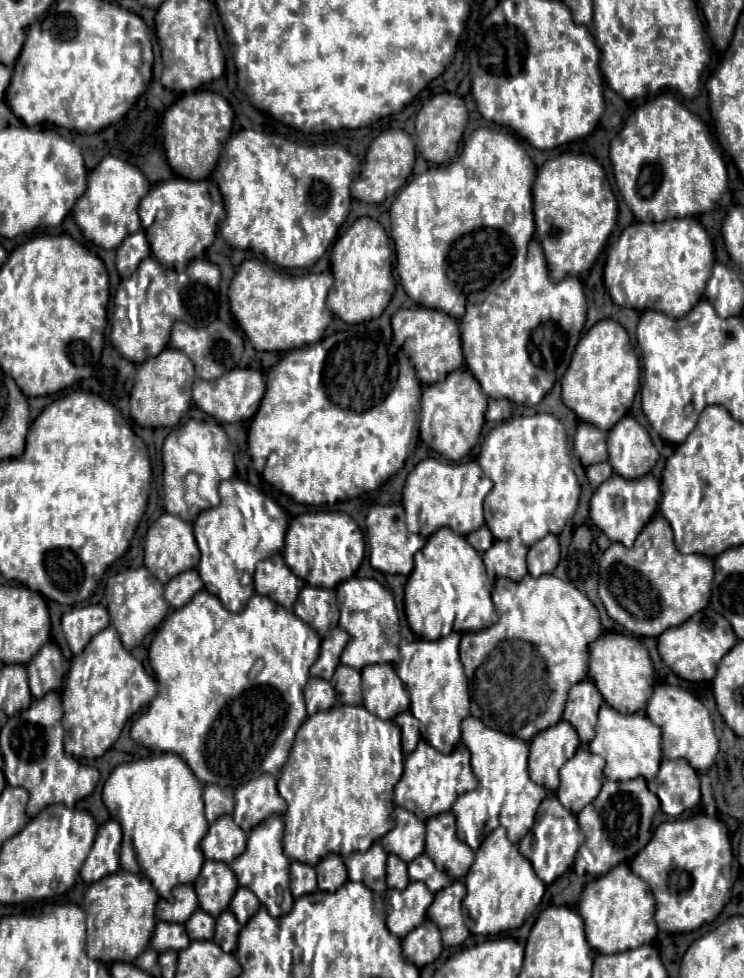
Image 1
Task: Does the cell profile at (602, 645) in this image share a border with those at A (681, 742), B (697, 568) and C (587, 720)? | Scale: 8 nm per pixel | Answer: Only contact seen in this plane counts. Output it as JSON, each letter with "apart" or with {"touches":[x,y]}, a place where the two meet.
{"A":{"touches":[650,695]},"B":{"touches":[631,634]},"C":{"touches":[597,688]}}

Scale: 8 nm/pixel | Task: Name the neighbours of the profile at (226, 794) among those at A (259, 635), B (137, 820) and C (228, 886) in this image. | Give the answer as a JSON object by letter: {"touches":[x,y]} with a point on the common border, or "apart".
{"A":{"touches":[220,785]},"B":{"touches":[203,805]},"C":"apart"}

